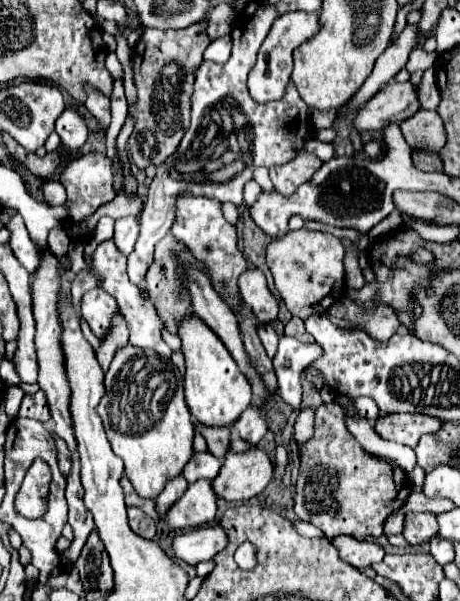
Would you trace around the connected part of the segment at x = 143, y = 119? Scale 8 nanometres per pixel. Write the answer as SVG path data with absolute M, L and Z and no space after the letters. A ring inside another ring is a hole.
M201 22L201 24L193 24L193 26L185 28L185 30L157 30L157 28L149 28L149 30L143 32L143 36L139 38L139 42L135 44L131 62L133 62L133 84L135 84L135 90L137 90L137 102L129 106L129 116L135 120L135 130L131 132L131 138L129 138L129 152L131 152L133 162L141 170L147 168L149 164L155 164L155 166L163 164L177 150L177 146L179 146L185 130L189 128L189 110L191 110L189 98L193 94L193 72L201 64L203 50L209 46L209 42L211 40L207 36L207 22ZM169 62L179 64L181 70L177 70L173 82L171 80L161 82L161 78L163 78L163 66L169 64ZM161 92L169 92L169 104L165 104L165 106L163 106Z

